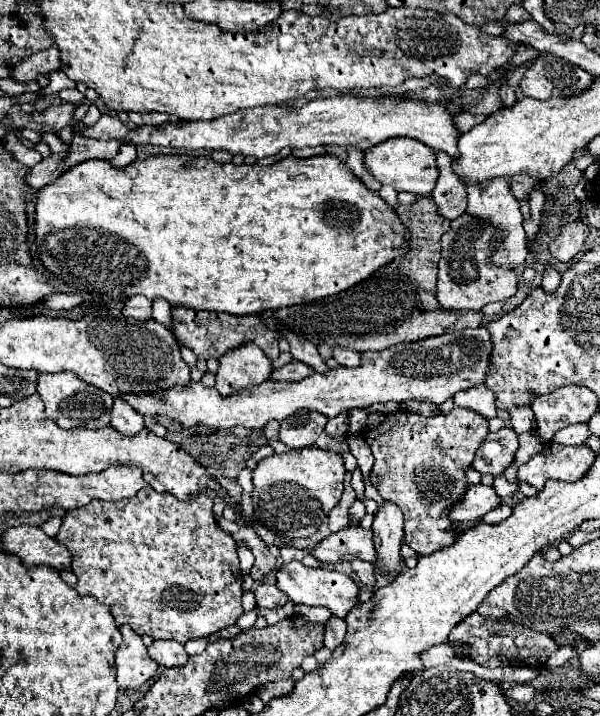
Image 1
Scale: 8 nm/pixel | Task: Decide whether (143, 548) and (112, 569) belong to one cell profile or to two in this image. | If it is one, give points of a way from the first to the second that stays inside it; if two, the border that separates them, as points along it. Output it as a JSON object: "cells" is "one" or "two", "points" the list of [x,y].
{"cells":"one","points":[[141,562]]}

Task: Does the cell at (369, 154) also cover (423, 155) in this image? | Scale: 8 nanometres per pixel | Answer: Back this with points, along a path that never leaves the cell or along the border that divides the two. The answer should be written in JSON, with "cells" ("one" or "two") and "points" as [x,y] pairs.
{"cells":"one","points":[[405,167]]}

